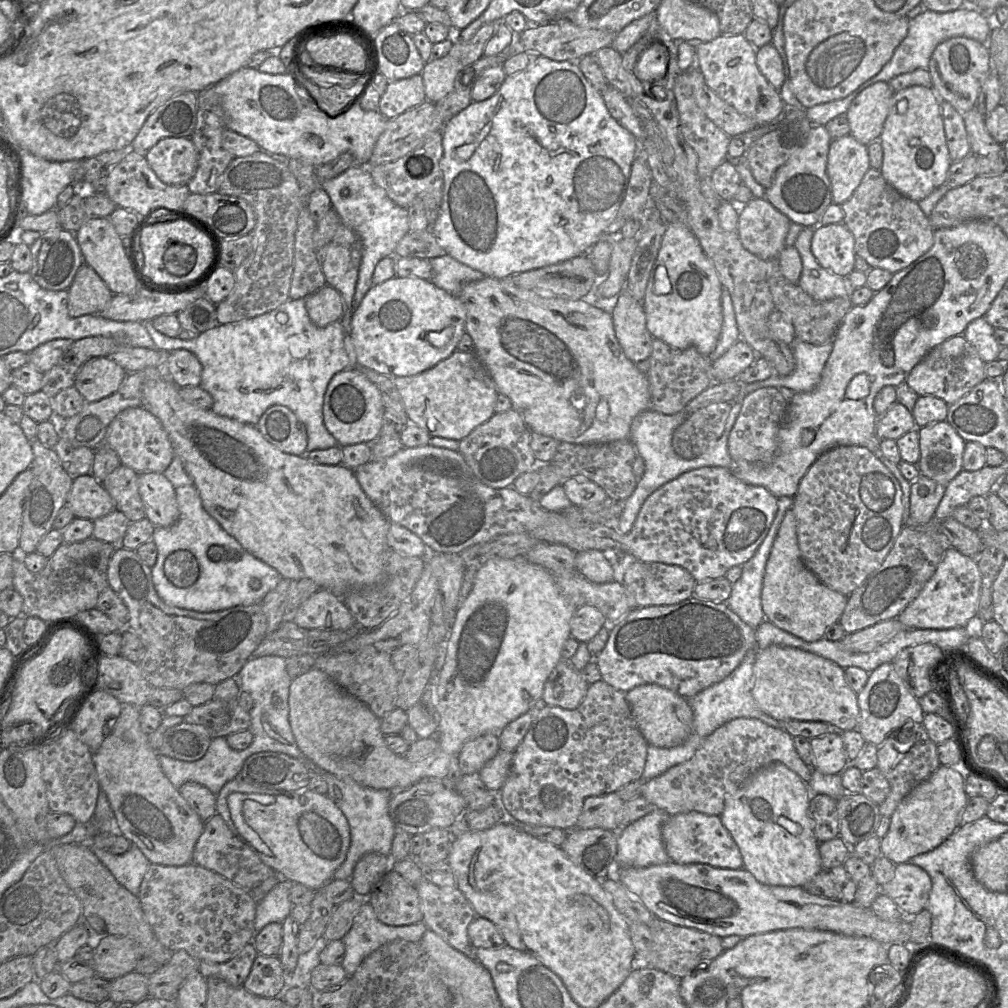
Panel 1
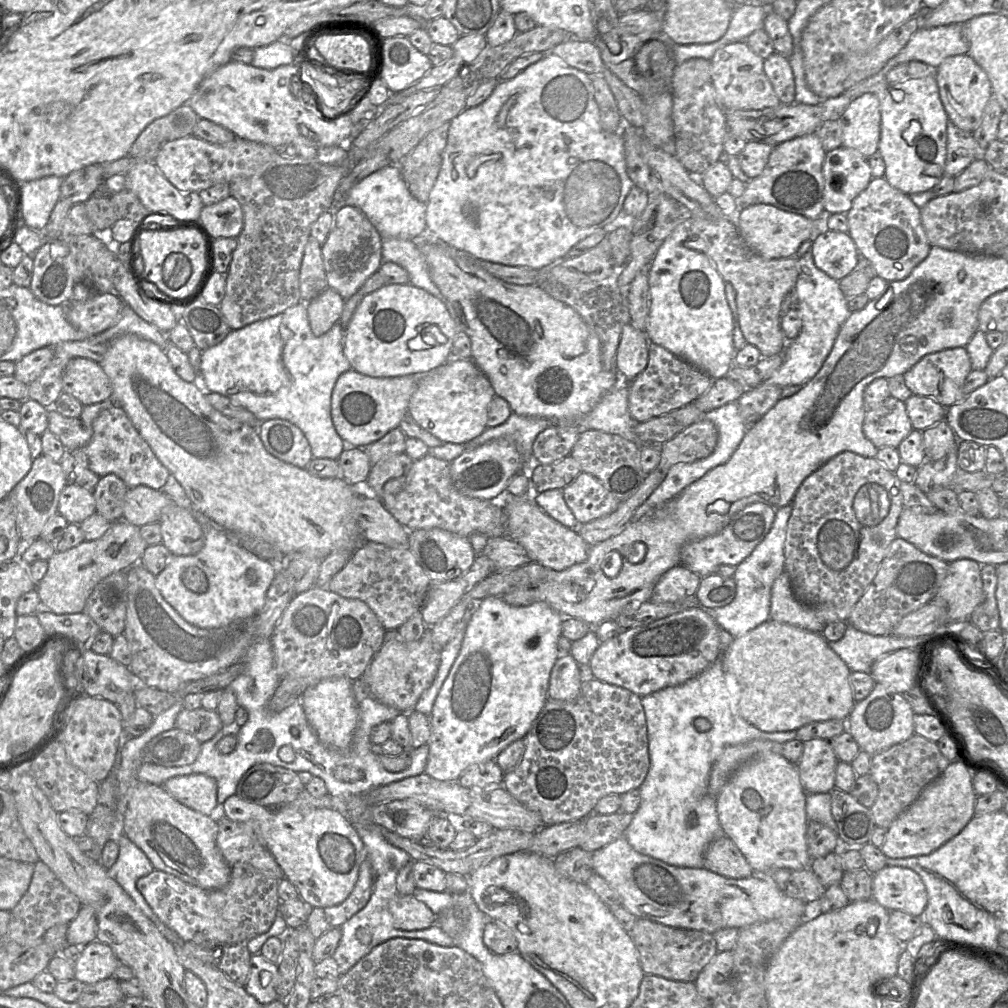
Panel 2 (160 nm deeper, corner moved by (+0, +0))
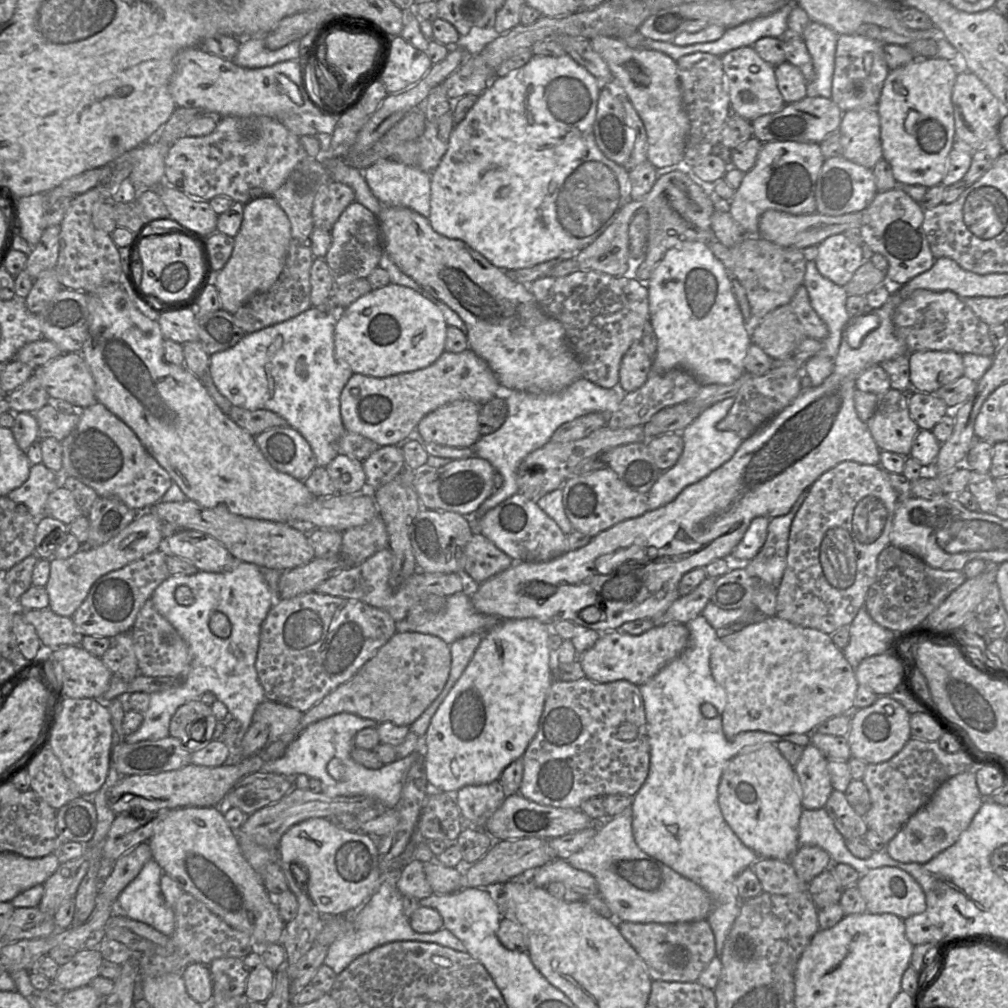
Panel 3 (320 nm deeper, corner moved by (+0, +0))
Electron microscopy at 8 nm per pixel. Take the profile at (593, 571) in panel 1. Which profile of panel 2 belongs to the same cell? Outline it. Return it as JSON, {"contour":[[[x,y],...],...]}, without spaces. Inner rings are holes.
{"contour":[[[527,495],[515,496],[506,506],[505,512],[508,518],[507,537],[526,550],[531,563],[537,563],[555,571],[563,571],[587,559],[590,546],[579,535],[578,529],[570,529],[554,520],[535,502],[529,500]]]}

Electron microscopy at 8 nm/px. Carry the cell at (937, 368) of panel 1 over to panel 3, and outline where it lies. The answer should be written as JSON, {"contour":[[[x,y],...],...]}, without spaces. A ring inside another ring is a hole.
{"contour":[[[921,350],[909,353],[911,390],[935,393],[964,375],[962,355],[954,351]]]}

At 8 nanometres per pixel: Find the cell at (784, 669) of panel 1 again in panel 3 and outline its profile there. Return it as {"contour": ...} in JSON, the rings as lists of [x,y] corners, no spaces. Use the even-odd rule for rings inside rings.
{"contour":[[[776,615],[719,638],[710,655],[710,668],[713,678],[727,694],[722,720],[723,734],[727,740],[745,731],[764,731],[776,735],[811,734],[822,722],[860,709],[855,708],[859,686],[855,669],[830,635]]]}

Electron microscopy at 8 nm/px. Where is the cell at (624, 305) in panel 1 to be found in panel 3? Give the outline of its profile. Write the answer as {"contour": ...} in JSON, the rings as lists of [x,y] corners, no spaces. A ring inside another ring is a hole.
{"contour":[[[641,341],[634,342],[623,356],[619,369],[619,384],[628,393],[639,389],[652,370],[651,358]]]}

